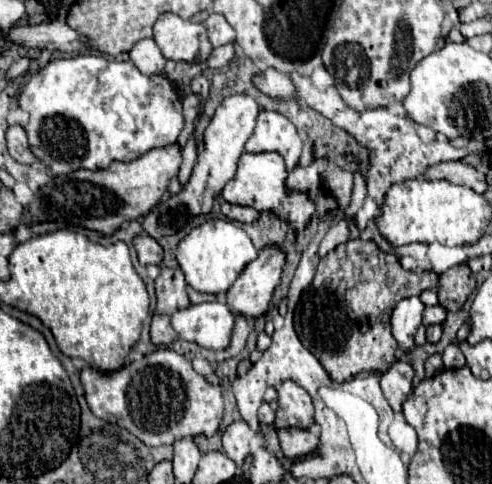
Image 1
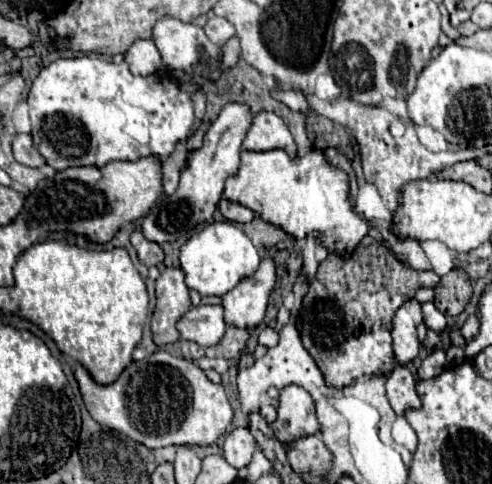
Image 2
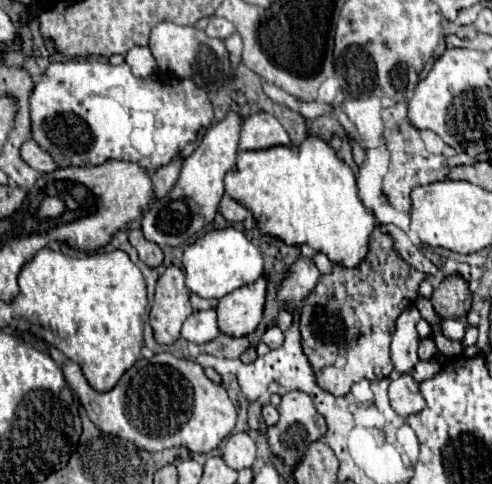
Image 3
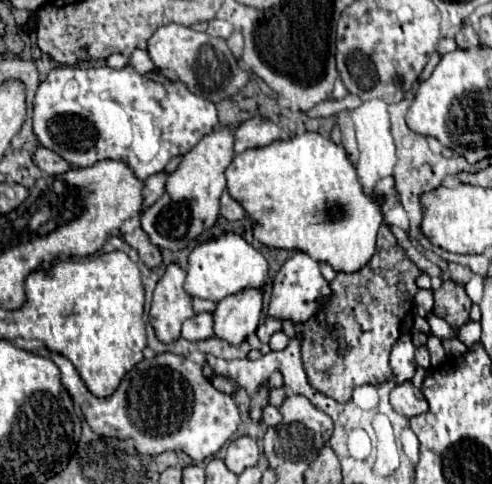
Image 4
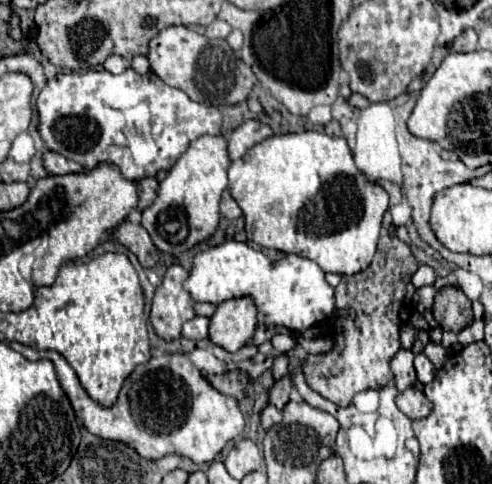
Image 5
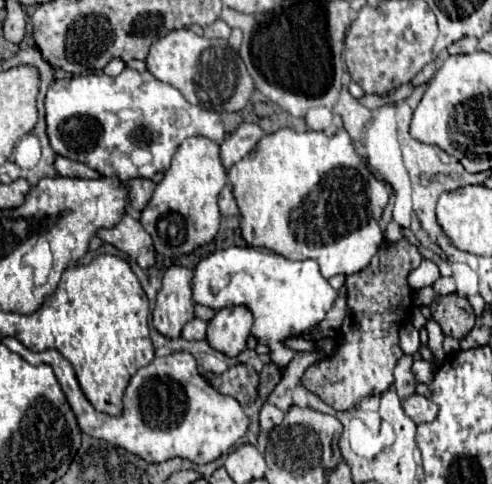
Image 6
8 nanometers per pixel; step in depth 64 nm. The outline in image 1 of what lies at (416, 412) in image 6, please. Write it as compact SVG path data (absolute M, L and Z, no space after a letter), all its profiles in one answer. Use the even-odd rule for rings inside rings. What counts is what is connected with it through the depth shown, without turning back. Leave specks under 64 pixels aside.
M396 360L384 374L380 374L380 388L394 412L400 412L402 402L410 396L412 376L414 376L412 366L402 360Z

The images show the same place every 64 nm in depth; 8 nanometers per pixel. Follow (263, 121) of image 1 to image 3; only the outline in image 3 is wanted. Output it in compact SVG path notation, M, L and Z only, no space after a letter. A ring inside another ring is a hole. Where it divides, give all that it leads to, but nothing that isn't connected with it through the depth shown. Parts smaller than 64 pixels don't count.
M268 112L248 116L240 132L240 150L264 150L272 146L290 146L284 126Z

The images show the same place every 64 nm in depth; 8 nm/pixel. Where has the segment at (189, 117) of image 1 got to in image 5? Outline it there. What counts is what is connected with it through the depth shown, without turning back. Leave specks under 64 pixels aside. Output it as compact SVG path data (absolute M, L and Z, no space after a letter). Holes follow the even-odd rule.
M156 178L138 180L138 198L140 198L138 210L140 210L140 212L146 210L146 208L154 202L156 194L158 194L158 180L156 180Z

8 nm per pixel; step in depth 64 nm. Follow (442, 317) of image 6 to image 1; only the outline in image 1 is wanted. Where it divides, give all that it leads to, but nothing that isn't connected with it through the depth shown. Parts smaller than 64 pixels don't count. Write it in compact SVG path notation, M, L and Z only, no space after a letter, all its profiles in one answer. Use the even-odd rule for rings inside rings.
M458 264L454 268L448 268L444 274L440 274L440 286L438 286L440 306L450 312L460 310L474 288L476 288L476 278L468 268L468 264Z

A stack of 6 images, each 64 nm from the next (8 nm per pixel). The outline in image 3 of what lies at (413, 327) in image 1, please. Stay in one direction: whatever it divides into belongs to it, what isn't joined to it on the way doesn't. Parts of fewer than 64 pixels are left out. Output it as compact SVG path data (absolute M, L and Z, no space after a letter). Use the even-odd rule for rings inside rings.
M416 304L406 308L398 320L396 320L396 332L392 336L392 364L398 374L406 374L414 368L418 362L418 332L416 332L416 322L420 320L420 312Z

